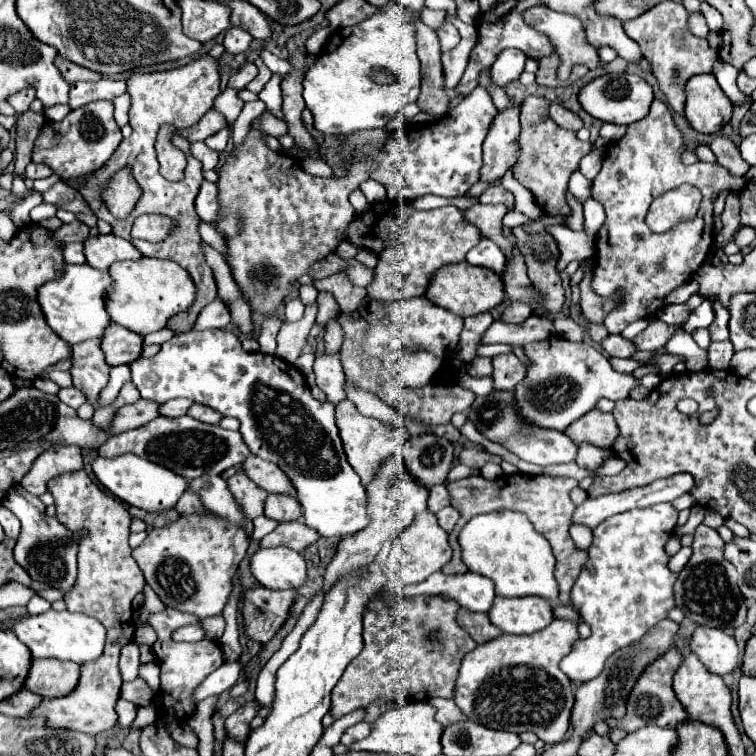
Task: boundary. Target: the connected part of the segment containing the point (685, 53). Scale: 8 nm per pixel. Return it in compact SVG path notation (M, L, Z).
M662 1L644 15L624 21L626 35L640 45L642 55L652 63L652 73L658 79L660 89L668 99L668 105L678 113L684 113L684 85L688 77L698 73L710 73L712 63L718 59L718 51L710 49L706 39L698 39L688 33L686 17L688 11L682 3Z

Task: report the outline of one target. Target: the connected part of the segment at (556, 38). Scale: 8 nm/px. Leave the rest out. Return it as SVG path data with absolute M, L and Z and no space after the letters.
M536 5L524 13L524 21L536 31L548 35L554 45L554 51L560 55L562 65L558 69L560 79L568 79L572 65L582 63L588 69L598 65L598 53L586 43L584 29L580 21L566 13L556 13L544 5Z

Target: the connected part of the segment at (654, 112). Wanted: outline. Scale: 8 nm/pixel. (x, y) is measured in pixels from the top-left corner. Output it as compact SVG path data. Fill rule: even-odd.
M654 99L650 113L642 121L628 125L628 131L620 141L608 145L602 169L592 181L592 199L602 203L606 209L604 229L608 243L608 247L596 249L592 291L602 297L612 295L618 287L626 291L624 305L614 309L604 319L608 333L622 333L628 323L648 317L662 305L662 299L670 291L692 279L696 269L706 261L714 241L712 203L716 195L722 189L740 191L746 185L744 177L732 177L720 165L684 165L684 151L686 145L682 131L676 127L668 105L660 99ZM682 183L698 187L704 197L696 217L678 223L666 233L650 231L644 223L650 203ZM630 285L634 285L634 297L628 297Z

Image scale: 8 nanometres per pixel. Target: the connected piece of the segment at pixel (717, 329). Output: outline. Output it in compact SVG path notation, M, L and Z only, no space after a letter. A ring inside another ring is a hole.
M710 299L712 309L714 309L714 323L708 327L711 341L726 341L729 339L728 329L728 309L722 307L718 299Z

